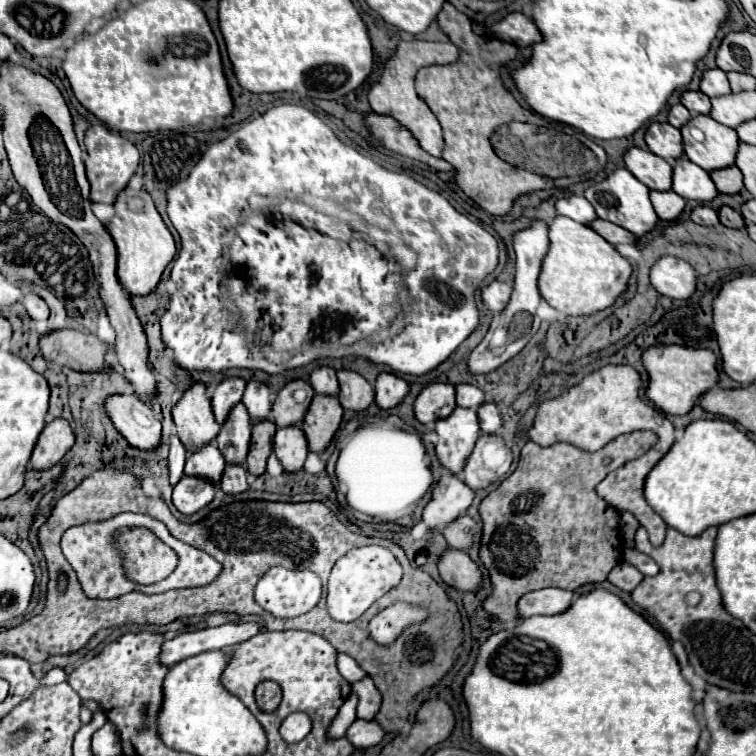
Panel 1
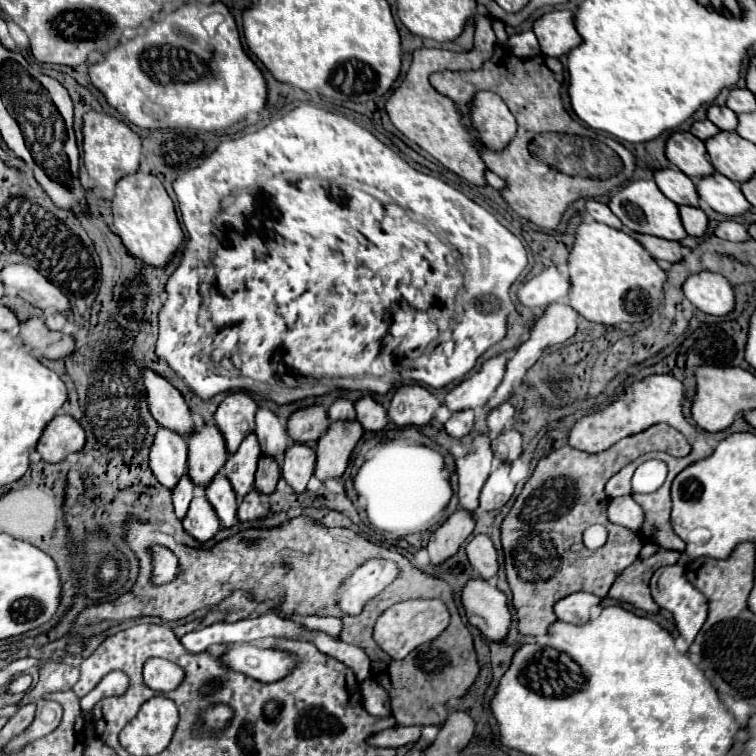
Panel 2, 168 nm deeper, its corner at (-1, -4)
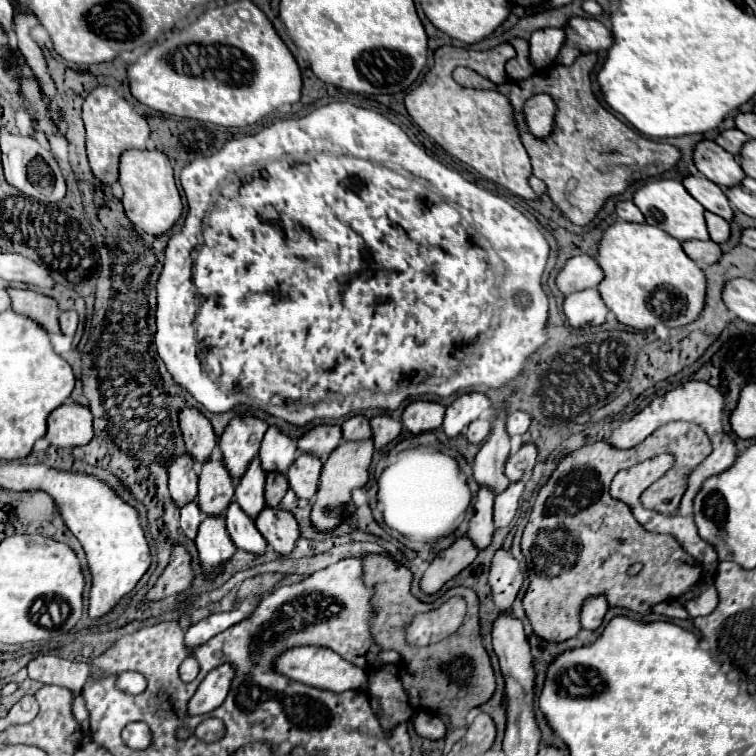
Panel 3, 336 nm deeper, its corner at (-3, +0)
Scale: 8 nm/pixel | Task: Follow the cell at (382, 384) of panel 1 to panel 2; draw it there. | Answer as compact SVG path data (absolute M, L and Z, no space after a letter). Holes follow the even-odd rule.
M407 385L393 393L389 419L399 427L423 427L433 419L441 401L419 385Z

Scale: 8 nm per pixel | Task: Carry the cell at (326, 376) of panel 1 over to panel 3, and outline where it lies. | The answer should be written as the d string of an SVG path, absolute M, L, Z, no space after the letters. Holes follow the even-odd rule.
M351 415L341 423L345 441L363 441L371 437L371 425L365 415Z

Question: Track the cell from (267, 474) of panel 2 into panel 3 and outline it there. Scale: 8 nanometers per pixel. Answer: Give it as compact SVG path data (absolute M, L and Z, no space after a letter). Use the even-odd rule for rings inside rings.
M277 471L267 473L267 481L265 481L265 501L267 501L267 505L277 507L279 501L283 499L287 487L289 487L289 483L287 483L285 475L281 475Z

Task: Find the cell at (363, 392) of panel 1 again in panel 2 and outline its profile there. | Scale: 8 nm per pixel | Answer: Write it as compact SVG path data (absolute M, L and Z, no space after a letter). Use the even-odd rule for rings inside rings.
M363 397L355 403L355 411L357 411L357 419L359 423L367 429L367 431L383 431L385 425L389 423L387 411L375 403L371 397Z

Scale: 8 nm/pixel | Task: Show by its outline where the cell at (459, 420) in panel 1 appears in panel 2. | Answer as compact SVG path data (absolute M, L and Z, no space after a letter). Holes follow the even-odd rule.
M473 431L473 447L465 459L457 459L457 477L459 477L459 505L471 515L477 513L481 485L485 477L493 471L493 451L485 437L479 437Z

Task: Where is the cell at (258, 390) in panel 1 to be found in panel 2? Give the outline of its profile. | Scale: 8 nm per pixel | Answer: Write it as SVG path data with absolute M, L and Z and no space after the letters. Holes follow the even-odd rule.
M267 407L257 411L257 429L255 435L259 439L261 451L267 457L273 457L275 461L283 461L283 453L289 447L289 435L285 425L279 423L279 419L269 411Z

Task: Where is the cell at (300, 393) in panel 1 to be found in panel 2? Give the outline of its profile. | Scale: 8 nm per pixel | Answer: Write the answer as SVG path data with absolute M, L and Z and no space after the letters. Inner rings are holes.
M321 405L301 409L291 415L287 423L287 433L295 443L303 445L315 445L321 435L325 435L325 429L329 429L329 417Z

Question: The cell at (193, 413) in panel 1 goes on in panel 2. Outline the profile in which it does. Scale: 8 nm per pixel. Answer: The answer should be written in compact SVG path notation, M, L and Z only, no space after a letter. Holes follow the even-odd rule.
M205 425L187 437L189 441L189 477L195 485L205 487L225 465L225 441L215 425Z

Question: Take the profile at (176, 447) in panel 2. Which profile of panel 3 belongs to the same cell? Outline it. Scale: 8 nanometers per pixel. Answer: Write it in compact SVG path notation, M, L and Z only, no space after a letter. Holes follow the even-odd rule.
M189 453L179 455L167 465L169 475L169 493L173 501L181 507L187 501L195 501L197 497L197 473L195 473L195 461Z

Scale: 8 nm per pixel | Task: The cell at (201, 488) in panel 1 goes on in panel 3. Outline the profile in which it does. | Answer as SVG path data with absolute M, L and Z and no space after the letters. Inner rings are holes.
M207 515L197 531L195 545L199 549L199 559L209 577L219 571L219 563L229 559L235 551L235 545L225 529L225 519L219 515Z

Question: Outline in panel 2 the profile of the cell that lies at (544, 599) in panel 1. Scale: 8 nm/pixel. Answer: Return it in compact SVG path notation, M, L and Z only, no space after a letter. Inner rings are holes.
M573 593L555 605L555 613L559 621L571 623L571 625L583 625L585 621L591 619L593 609L601 601L603 597L597 597L593 593Z

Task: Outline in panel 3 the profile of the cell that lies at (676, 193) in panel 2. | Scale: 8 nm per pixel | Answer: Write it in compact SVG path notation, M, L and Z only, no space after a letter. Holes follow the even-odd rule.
M687 175L681 179L681 185L691 193L691 197L695 201L699 201L707 211L723 217L723 219L731 219L733 217L733 209L727 201L727 197L723 195L723 191L711 183L707 177L699 175L699 177L693 177L693 175Z

